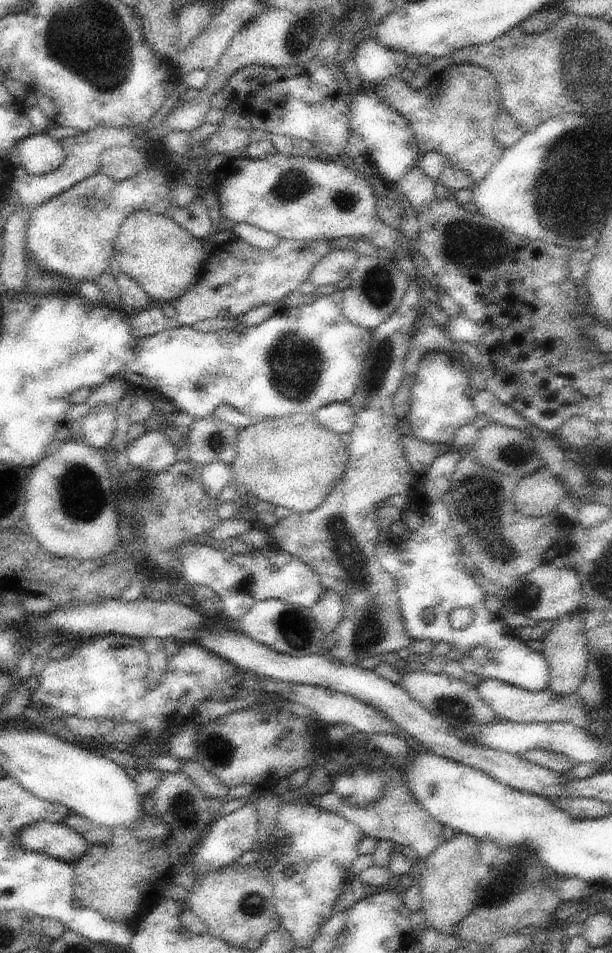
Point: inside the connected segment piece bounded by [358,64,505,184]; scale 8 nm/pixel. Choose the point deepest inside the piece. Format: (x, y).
(455, 114)

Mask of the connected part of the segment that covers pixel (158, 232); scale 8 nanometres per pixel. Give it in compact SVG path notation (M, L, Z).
M137 211L122 224L114 257L119 269L128 274L150 296L155 305L177 302L198 280L206 260L203 241L191 236L171 217Z

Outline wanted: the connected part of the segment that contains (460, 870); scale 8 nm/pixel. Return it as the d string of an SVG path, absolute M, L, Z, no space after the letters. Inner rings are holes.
M455 831L425 862L417 880L422 895L421 911L430 928L456 935L459 925L476 907L477 891L482 873L480 842L471 835Z

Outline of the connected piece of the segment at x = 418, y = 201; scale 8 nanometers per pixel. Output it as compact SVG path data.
M418 163L397 184L399 191L408 199L418 217L422 212L425 212L426 206L436 196L434 186L436 186L437 182L424 174Z

